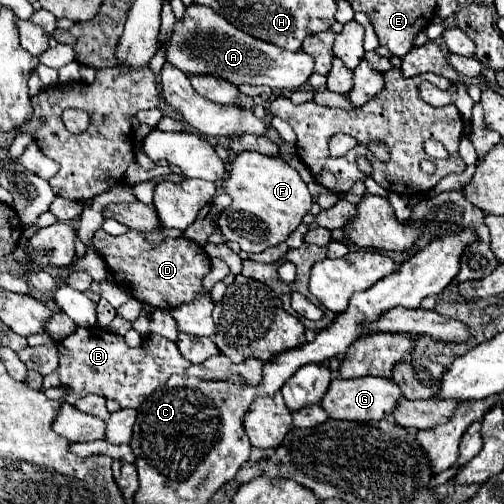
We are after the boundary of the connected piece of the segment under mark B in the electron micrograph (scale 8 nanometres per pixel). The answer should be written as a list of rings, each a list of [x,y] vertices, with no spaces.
[[[101,326],[77,328],[71,336],[59,342],[59,368],[43,378],[43,388],[63,388],[65,402],[75,404],[75,400],[87,394],[99,394],[109,400],[117,400],[121,408],[139,408],[141,402],[163,386],[169,376],[197,376],[201,380],[227,380],[231,376],[231,360],[225,354],[207,358],[203,364],[187,362],[177,344],[159,334],[149,334],[143,338],[139,348],[129,348],[123,336],[117,336]]]

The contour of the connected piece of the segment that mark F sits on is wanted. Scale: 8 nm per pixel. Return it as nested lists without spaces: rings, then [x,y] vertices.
[[[257,152],[237,154],[237,158],[231,162],[225,190],[233,202],[221,212],[217,224],[227,240],[237,242],[241,250],[249,254],[257,254],[285,242],[287,236],[297,230],[313,204],[307,184],[301,180],[297,170],[293,170],[281,158],[259,156]]]

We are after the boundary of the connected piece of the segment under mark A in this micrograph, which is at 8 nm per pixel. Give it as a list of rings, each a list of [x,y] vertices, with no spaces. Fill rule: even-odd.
[[[197,4],[187,6],[185,20],[175,24],[175,34],[171,36],[171,40],[165,48],[167,48],[167,60],[171,64],[175,64],[181,72],[185,72],[187,76],[191,76],[191,74],[213,74],[213,76],[229,80],[235,86],[251,84],[251,86],[269,86],[271,90],[297,90],[313,74],[313,58],[309,54],[289,52],[289,50],[283,50],[275,44],[269,44],[269,42],[257,40],[249,34],[243,34],[241,30],[231,26],[221,14],[217,14],[215,10],[209,10],[207,6],[197,6]]]

